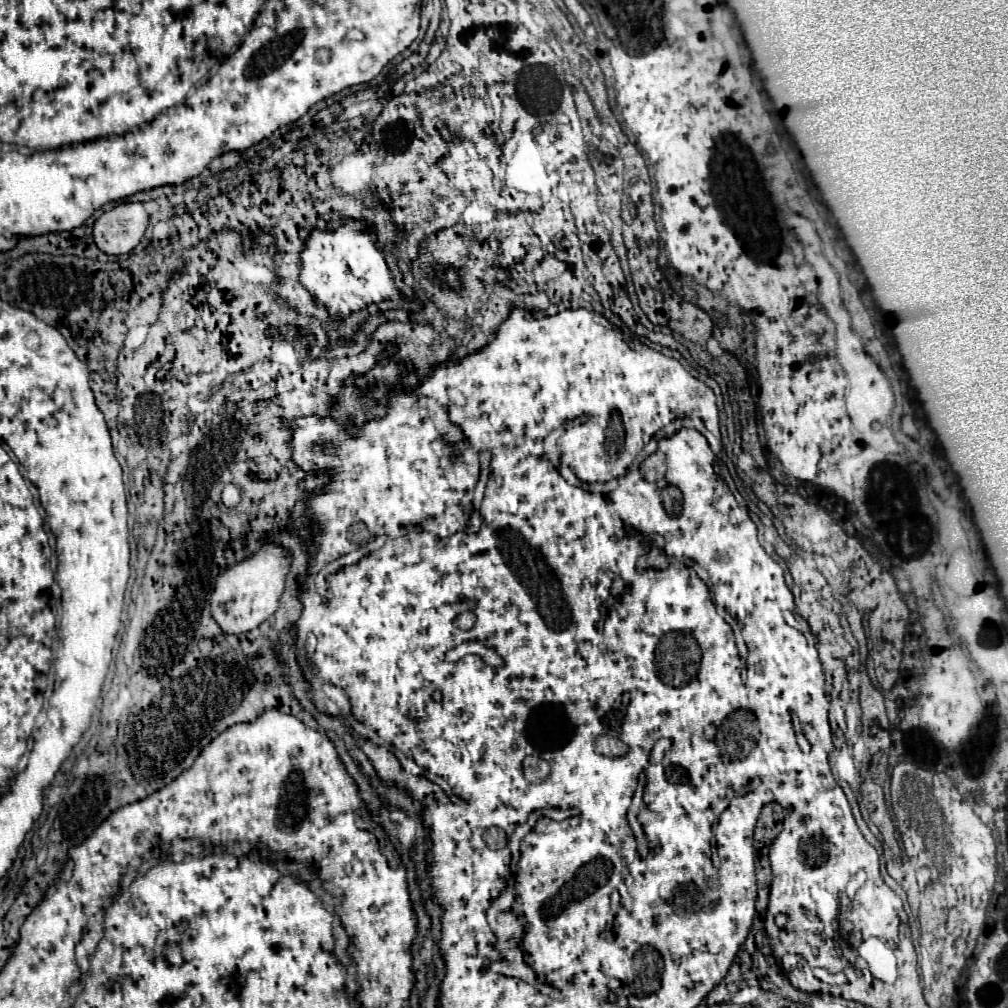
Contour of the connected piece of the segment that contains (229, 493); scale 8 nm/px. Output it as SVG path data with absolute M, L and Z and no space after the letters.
M225 484L221 494L223 504L239 504L239 488L235 484Z

